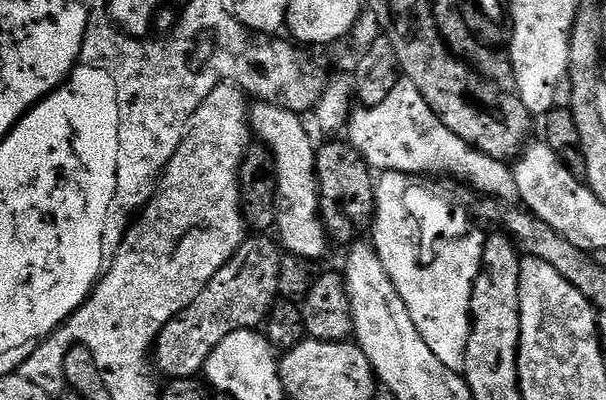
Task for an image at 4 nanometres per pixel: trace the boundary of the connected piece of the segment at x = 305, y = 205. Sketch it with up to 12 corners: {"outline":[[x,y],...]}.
{"outline":[[271,101],[248,110],[273,155],[275,233],[286,254],[325,253],[317,154],[298,114]]}

